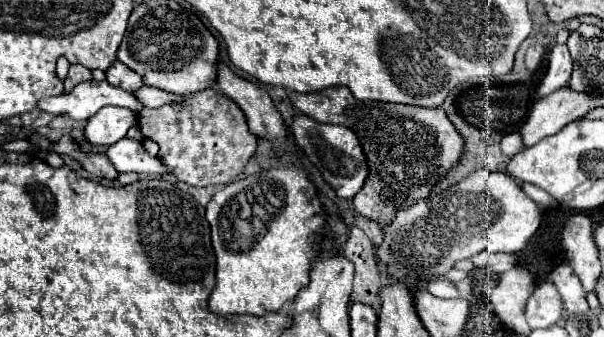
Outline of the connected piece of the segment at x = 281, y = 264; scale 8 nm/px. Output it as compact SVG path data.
M284 157L280 165L264 171L262 175L254 175L254 177L242 177L240 181L234 181L234 183L228 183L224 189L220 189L212 199L210 203L206 205L206 219L210 223L210 229L212 229L212 247L214 247L214 253L216 253L216 287L208 299L208 309L212 313L218 313L218 315L234 315L234 313L250 313L250 315L266 315L266 313L276 313L286 301L294 299L298 295L298 291L302 287L308 285L310 281L310 259L314 257L314 249L312 249L312 235L318 233L318 231L324 231L324 209L318 201L318 195L316 195L316 187L314 183L308 179L308 175L290 165L288 163L290 159Z

